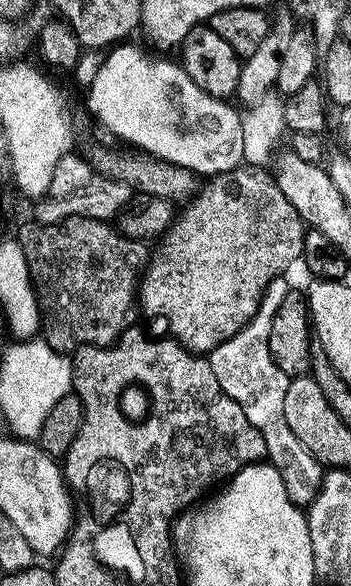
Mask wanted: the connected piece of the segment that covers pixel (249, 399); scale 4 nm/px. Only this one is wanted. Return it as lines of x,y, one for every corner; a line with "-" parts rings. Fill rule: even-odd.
285,279
272,281
261,298
261,306
257,308
257,313
248,325
208,354
207,359
215,371
215,379
219,379
219,387
223,387
227,396
235,399
239,407
243,407
243,415
247,415
247,419
251,419
251,423
263,435
269,452
268,460
279,471
287,487
287,495
291,495
291,499
299,507
309,507
321,492
327,473
313,458
311,451
307,451
307,447
303,447
303,443
295,439
295,431
291,431
287,423
285,404
291,377
277,366
269,346
275,315
283,307
290,292
291,286

